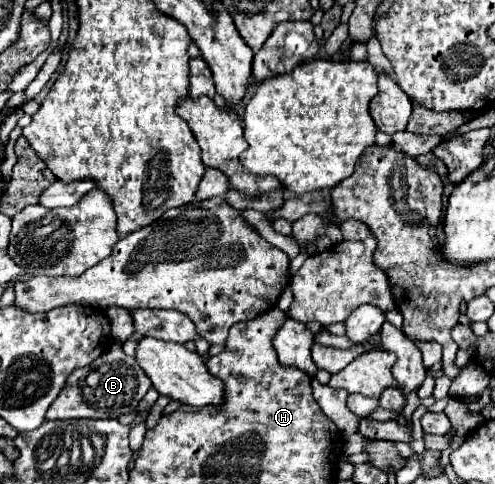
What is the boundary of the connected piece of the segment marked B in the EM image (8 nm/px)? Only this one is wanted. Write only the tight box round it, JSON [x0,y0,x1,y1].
[47,342,151,420]

